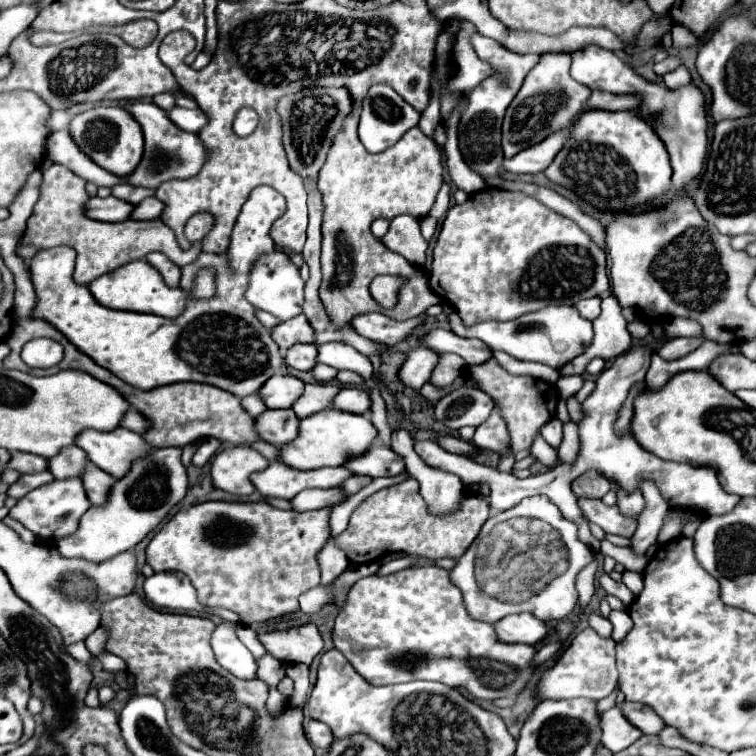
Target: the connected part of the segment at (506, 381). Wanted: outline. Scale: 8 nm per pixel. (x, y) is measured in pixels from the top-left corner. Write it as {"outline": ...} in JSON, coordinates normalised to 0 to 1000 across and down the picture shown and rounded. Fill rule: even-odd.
{"outline":[[[647,475],[636,483],[620,485],[620,493],[634,507],[634,512],[639,517],[644,517],[644,522],[652,525],[652,530],[663,541],[671,567],[673,567],[673,575],[676,575],[676,597],[684,599],[689,594],[700,594],[705,581],[713,575],[716,565],[726,554],[734,552],[734,541],[737,541],[737,530],[739,530],[737,512],[718,504],[718,501],[694,499],[694,496],[676,496],[665,485],[660,485],[655,475]]]}

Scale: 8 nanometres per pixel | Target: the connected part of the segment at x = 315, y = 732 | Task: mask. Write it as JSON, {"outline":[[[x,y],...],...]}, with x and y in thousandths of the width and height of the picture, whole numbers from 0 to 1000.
{"outline":[[[409,954],[406,972],[409,972],[409,980],[425,991],[435,991],[438,983],[443,980],[443,975],[438,972],[438,964],[427,956],[419,956],[419,954]]]}

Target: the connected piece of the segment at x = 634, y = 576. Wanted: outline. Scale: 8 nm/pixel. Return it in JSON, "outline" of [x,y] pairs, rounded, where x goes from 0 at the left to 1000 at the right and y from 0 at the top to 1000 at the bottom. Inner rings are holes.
{"outline":[[[827,755],[824,758],[824,771],[837,782],[837,787],[845,787],[851,782],[851,763],[848,763],[848,758]]]}

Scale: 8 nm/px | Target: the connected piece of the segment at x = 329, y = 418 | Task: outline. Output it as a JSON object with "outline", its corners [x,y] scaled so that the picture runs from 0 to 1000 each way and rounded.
{"outline":[[[448,541],[422,544],[398,557],[396,581],[369,591],[369,610],[380,612],[390,620],[422,620],[422,618],[451,618],[462,607],[483,602],[496,586],[499,567],[488,557],[485,549],[456,546]]]}

